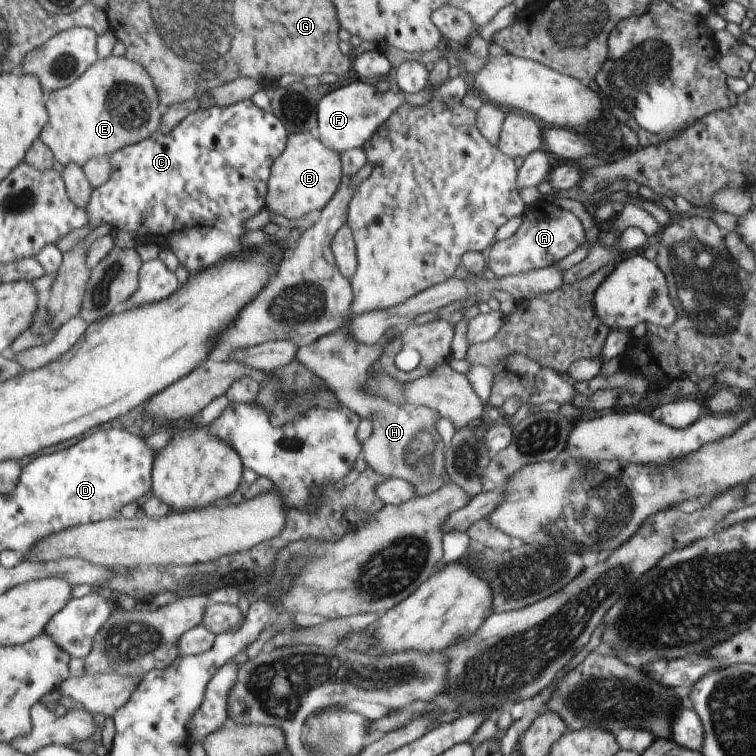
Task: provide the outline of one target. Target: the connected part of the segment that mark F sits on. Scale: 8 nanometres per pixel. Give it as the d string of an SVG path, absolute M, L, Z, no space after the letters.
M352 82L347 86L342 86L322 98L316 106L317 129L315 135L318 135L320 142L328 150L336 151L336 154L348 150L348 148L361 148L370 141L370 136L382 128L404 104L412 106L424 106L432 100L435 90L425 89L418 93L407 93L400 91L398 94L389 90L380 92L368 82Z

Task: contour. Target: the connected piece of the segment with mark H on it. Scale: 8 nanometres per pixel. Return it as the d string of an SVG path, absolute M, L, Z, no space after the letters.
M392 328L384 334L377 344L361 344L344 329L328 334L312 345L299 347L296 360L306 366L312 374L322 378L337 396L339 403L350 407L359 415L359 419L372 420L372 434L363 443L362 453L366 463L374 472L388 479L400 478L408 480L416 488L416 497L426 496L444 486L444 454L447 449L434 424L441 416L428 408L412 404L397 405L389 402L388 397L378 398L376 394L368 394L366 380L370 366L379 360L384 344L390 342L401 328Z

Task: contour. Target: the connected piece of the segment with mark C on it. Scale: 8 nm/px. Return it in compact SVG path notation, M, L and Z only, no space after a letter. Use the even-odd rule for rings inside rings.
M251 99L226 108L212 106L208 110L198 109L174 126L172 132L163 135L158 132L150 139L128 146L110 157L114 166L111 180L95 190L92 202L86 209L92 216L91 226L94 229L100 228L100 226L111 226L112 232L117 229L124 230L138 241L156 242L156 234L164 234L174 228L178 230L178 228L186 228L186 226L188 228L196 226L194 222L190 222L190 192L192 192L192 196L198 196L198 200L202 202L204 210L206 210L206 206L210 208L210 212L214 212L218 208L218 214L216 214L218 218L214 222L206 220L208 238L206 236L182 236L182 242L176 242L176 244L171 244L172 240L168 240L168 249L172 250L178 261L186 266L190 275L216 266L218 262L224 262L226 258L248 254L248 246L244 246L242 238L240 238L246 232L244 222L250 220L254 214L258 214L264 208L270 166L284 151L289 134L290 131L286 124L278 116L272 114L271 111L266 112L266 110L258 108ZM174 194L182 196L182 200L178 198L178 202L174 202ZM158 202L160 204L166 202L165 216L162 216L162 206L158 208ZM166 217L168 218L166 226L174 226L174 228L160 228L162 218ZM218 228L222 230L220 232L222 236L236 236L236 238L214 236L214 234L218 234L216 232Z

